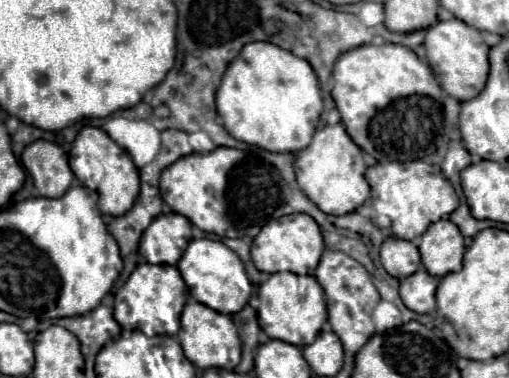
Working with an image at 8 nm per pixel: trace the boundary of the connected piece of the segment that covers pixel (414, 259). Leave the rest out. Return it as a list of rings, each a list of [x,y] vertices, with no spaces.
[[[389,237],[381,245],[381,263],[389,275],[397,279],[409,277],[421,267],[419,249],[411,241]]]

